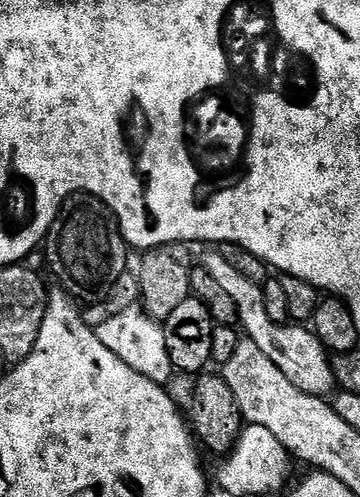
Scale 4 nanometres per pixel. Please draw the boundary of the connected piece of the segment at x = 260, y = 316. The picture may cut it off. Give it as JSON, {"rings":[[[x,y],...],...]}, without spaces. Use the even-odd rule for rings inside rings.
{"rings":[[[219,250],[205,252],[208,253],[202,260],[202,267],[226,289],[230,298],[234,298],[243,335],[252,340],[254,346],[258,346],[258,350],[262,350],[262,354],[266,354],[266,358],[270,358],[270,362],[274,362],[274,366],[278,366],[278,370],[282,370],[282,374],[286,374],[286,378],[290,378],[290,382],[298,386],[298,390],[311,396],[327,397],[327,392],[331,393],[337,387],[337,383],[332,373],[330,353],[316,333],[292,322],[277,322],[272,319],[266,312],[261,285],[250,282],[250,278],[245,278],[243,274],[238,274],[238,270],[234,270],[234,266],[230,266],[230,262],[222,258]]]}

